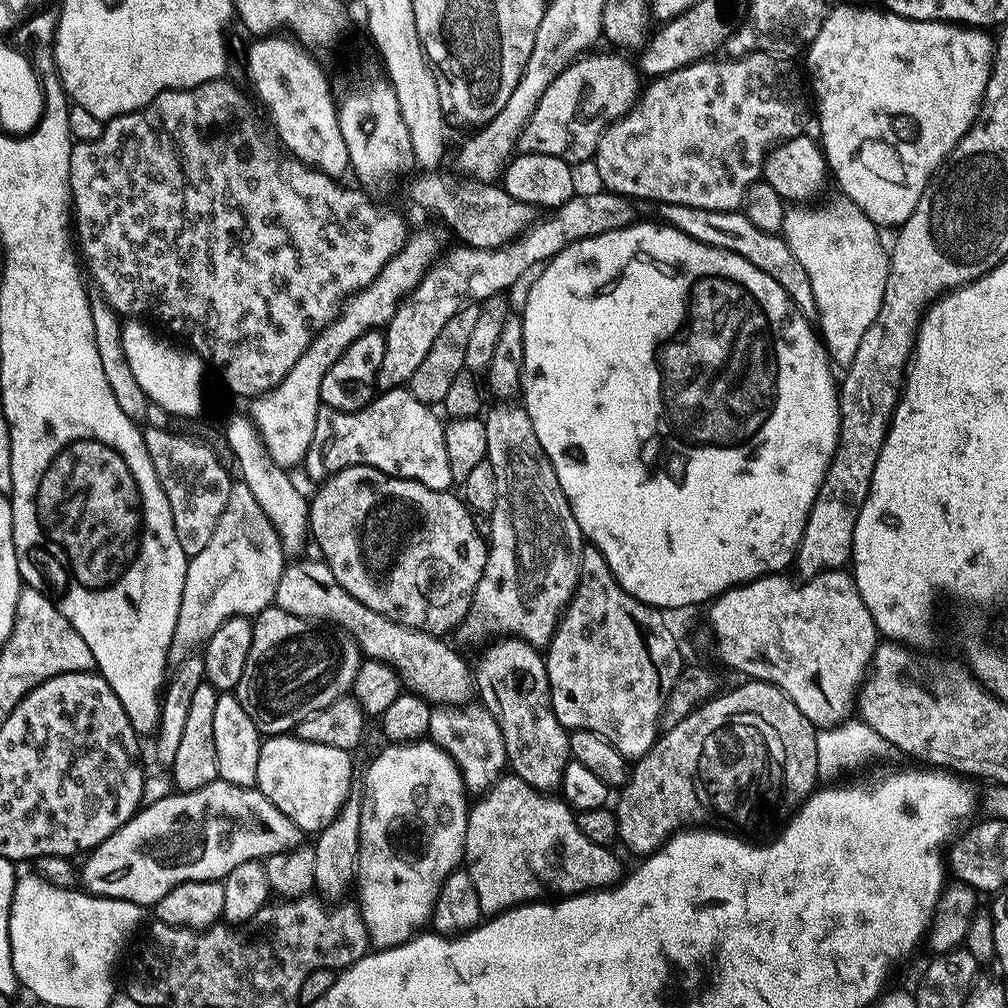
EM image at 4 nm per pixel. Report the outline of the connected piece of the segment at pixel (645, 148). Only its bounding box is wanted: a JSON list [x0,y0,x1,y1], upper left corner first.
[594,52,804,212]

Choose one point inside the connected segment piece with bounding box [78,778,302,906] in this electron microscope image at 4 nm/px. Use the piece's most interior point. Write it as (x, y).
(202, 835)

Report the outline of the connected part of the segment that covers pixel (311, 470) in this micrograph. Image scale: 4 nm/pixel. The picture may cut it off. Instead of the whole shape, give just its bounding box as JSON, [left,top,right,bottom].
[302,387,453,492]

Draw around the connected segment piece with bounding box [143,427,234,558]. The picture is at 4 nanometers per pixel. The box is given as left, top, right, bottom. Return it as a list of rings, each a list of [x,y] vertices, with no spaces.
[[[145,427],[144,441],[154,474],[158,474],[158,482],[168,499],[168,510],[174,518],[174,534],[178,534],[182,550],[191,558],[209,545],[214,528],[226,510],[234,480],[206,445],[187,434],[164,428]]]

